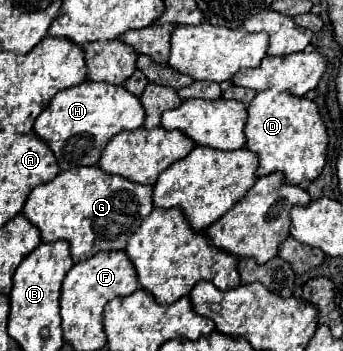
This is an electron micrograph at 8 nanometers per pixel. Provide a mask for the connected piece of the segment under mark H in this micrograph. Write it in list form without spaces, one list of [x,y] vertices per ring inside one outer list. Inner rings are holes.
[[[86,80],[78,86],[72,86],[68,90],[62,90],[60,94],[56,94],[52,98],[52,102],[48,104],[48,108],[44,108],[44,112],[36,118],[34,122],[34,134],[40,136],[54,152],[60,170],[72,170],[76,166],[94,166],[98,164],[102,150],[106,148],[106,144],[120,132],[120,130],[134,130],[140,128],[144,124],[144,108],[138,96],[132,96],[124,86],[114,86],[108,82],[94,82],[94,80]]]

